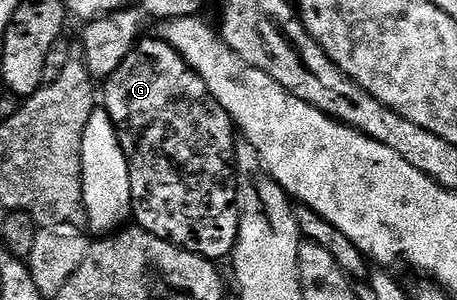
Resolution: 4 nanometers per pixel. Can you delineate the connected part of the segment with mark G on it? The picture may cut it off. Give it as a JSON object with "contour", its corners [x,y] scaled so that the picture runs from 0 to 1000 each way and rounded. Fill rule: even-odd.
{"contour":[[[309,130],[300,137],[258,230],[228,273],[225,290],[230,290],[225,357],[236,370],[243,410],[252,423],[256,460],[269,490],[269,517],[278,530],[278,557],[287,583],[287,637],[291,640],[289,733],[306,760],[319,763],[330,783],[348,783],[348,797],[365,797],[374,813],[389,817],[394,830],[431,843],[438,857],[460,863],[477,863],[475,857],[499,860],[519,820],[519,760],[527,753],[527,713],[519,687],[523,670],[523,603],[514,587],[521,460],[516,453],[510,457],[514,420],[510,400],[501,390],[499,370],[457,313],[453,277],[444,277],[440,253],[363,137],[350,130],[337,130],[337,137]]]}

